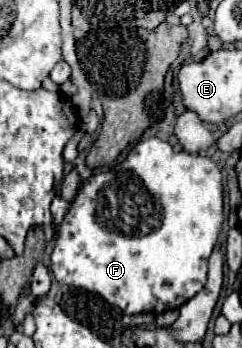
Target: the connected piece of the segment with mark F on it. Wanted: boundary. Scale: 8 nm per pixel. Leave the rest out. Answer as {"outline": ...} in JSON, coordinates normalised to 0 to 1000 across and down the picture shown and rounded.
{"outline":[[[661,397],[587,402],[512,466],[339,523],[322,563],[248,644],[223,701],[207,764],[223,799],[289,828],[397,839],[521,902],[669,902],[736,891],[851,816],[860,741],[901,707],[926,644],[917,569],[917,500],[884,460],[760,431],[719,437],[711,420]]]}

